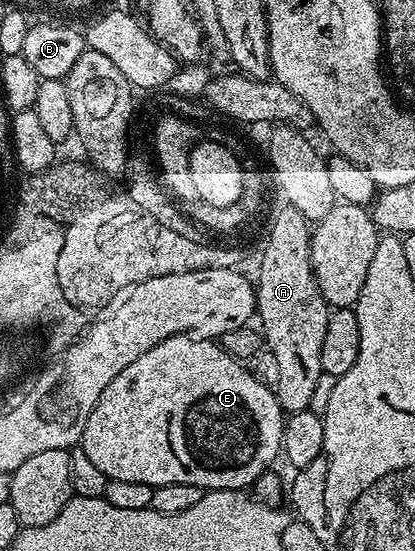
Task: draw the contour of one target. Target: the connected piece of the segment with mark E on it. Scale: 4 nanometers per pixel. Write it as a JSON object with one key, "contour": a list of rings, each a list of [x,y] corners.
{"contour":[[[191,334],[175,335],[154,345],[154,349],[146,349],[146,353],[142,353],[138,357],[138,361],[130,361],[130,365],[126,365],[126,369],[122,369],[122,373],[118,373],[118,377],[114,377],[114,381],[110,381],[110,385],[106,385],[102,397],[98,397],[98,405],[94,405],[94,409],[86,421],[82,450],[86,453],[86,457],[90,457],[90,461],[94,461],[94,465],[98,469],[102,469],[102,473],[108,479],[142,481],[142,485],[150,485],[153,488],[185,483],[199,487],[205,493],[209,491],[244,491],[255,484],[256,479],[267,472],[272,467],[271,463],[281,454],[280,442],[286,418],[286,412],[281,409],[276,400],[275,390],[269,384],[267,387],[258,376],[251,375],[244,367],[247,366],[224,351],[219,342],[193,337]]]}

